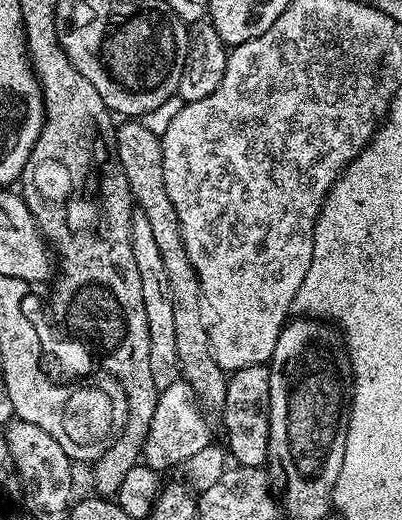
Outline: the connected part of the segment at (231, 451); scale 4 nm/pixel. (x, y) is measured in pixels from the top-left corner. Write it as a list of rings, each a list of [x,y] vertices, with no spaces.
[[[270,365],[246,366],[240,370],[230,371],[225,388],[225,404],[221,421],[223,430],[227,433],[225,441],[226,453],[241,466],[262,467],[267,460],[267,445],[269,444],[269,376]]]

